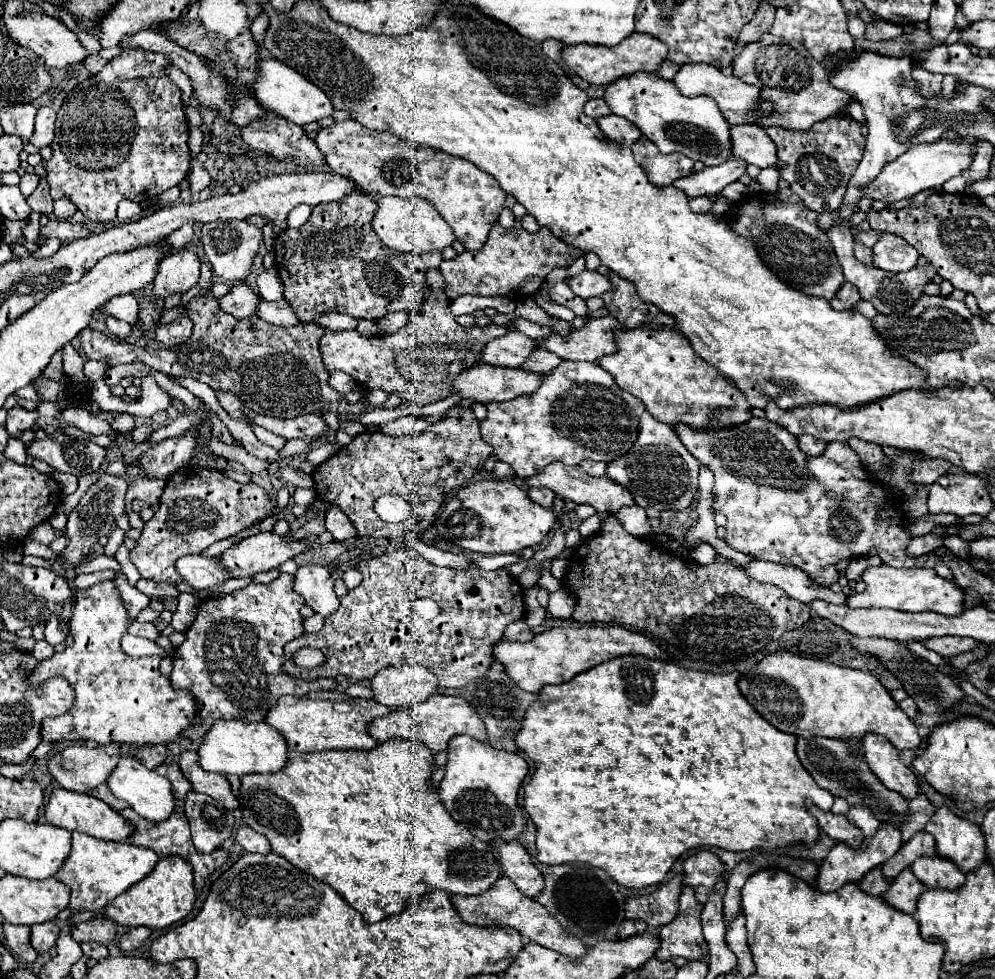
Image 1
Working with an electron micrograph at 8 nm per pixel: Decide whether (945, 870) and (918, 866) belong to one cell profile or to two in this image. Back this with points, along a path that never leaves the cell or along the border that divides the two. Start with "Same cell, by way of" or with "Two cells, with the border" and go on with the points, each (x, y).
Same cell, by way of (932, 866)

